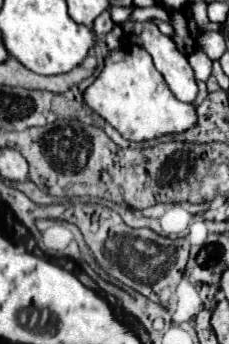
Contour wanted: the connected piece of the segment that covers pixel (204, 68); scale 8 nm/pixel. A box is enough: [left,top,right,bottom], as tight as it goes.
[188,50,212,82]

